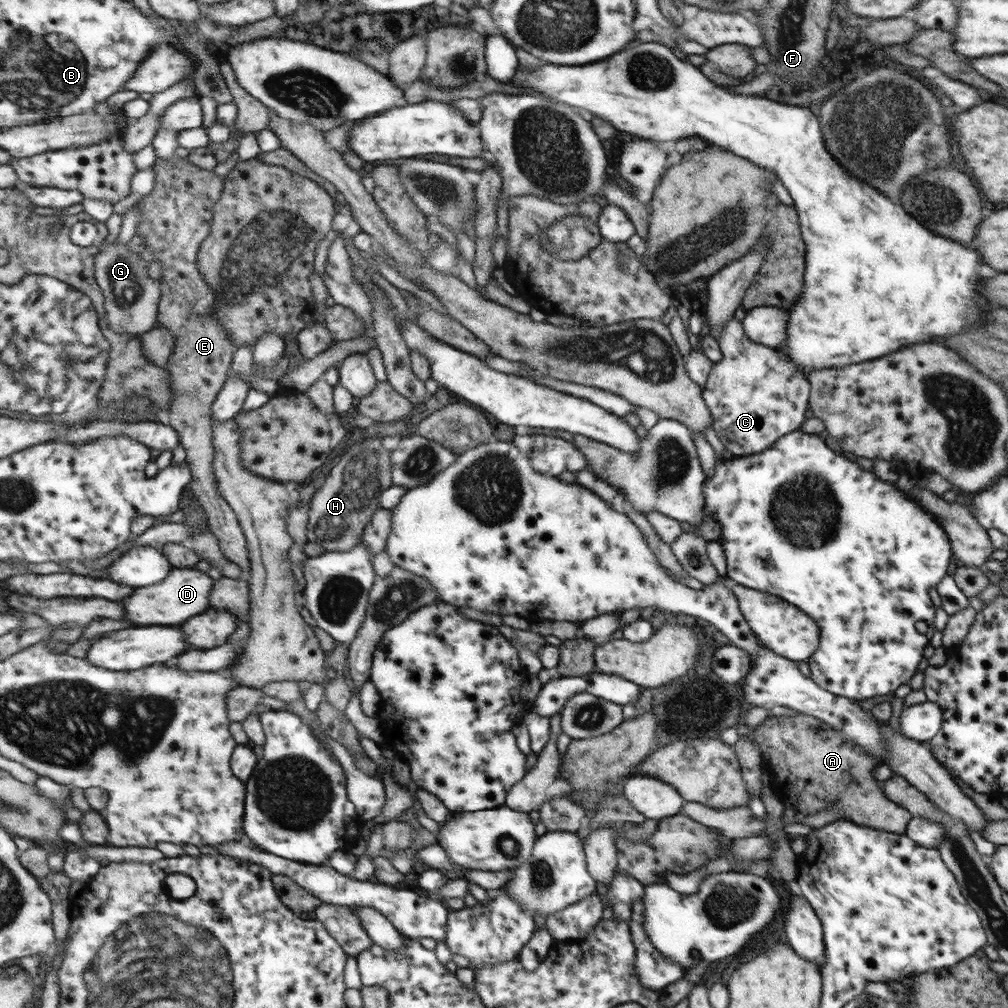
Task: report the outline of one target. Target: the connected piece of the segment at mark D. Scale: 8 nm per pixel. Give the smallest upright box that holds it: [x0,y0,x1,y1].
[122,568,216,627]

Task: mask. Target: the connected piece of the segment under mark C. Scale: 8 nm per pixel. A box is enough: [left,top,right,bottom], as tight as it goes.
[702,317,810,457]

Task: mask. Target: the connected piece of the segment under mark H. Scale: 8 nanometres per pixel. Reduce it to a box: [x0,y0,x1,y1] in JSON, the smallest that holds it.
[309,438,394,552]

